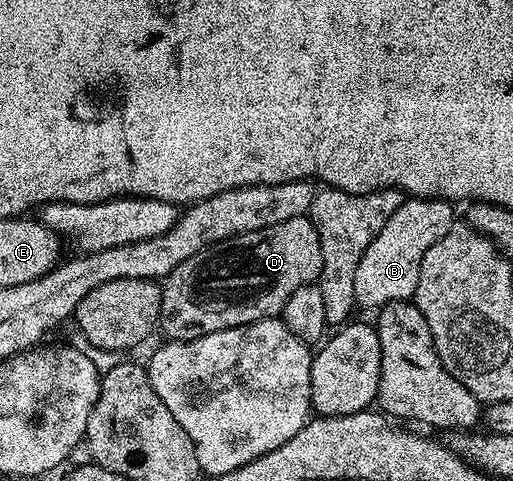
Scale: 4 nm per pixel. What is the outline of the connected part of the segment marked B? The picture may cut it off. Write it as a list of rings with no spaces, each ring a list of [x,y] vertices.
[[[411,197],[389,215],[389,223],[377,231],[373,243],[365,247],[361,263],[357,263],[357,276],[353,279],[355,304],[360,310],[378,311],[394,301],[410,302],[417,291],[417,275],[421,275],[421,259],[425,251],[437,243],[456,224],[456,206],[438,197]]]

